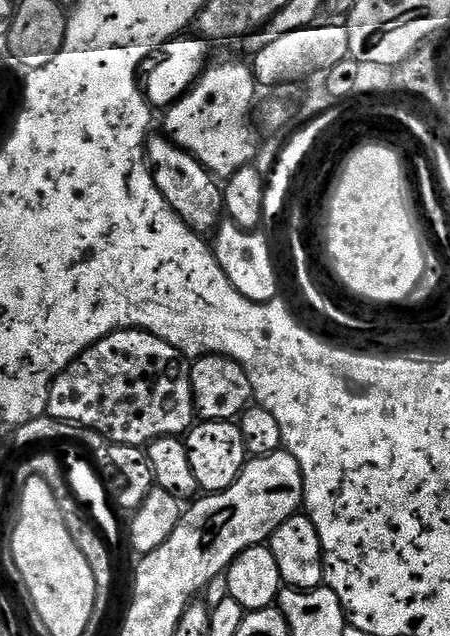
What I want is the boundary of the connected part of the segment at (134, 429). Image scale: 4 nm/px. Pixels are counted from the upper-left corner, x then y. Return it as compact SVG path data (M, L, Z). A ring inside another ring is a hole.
M126 328L112 332L92 344L79 358L60 372L49 391L48 416L68 424L78 424L103 434L110 444L145 448L153 440L164 436L184 437L195 423L193 391L186 357L175 346L155 334L139 328Z

